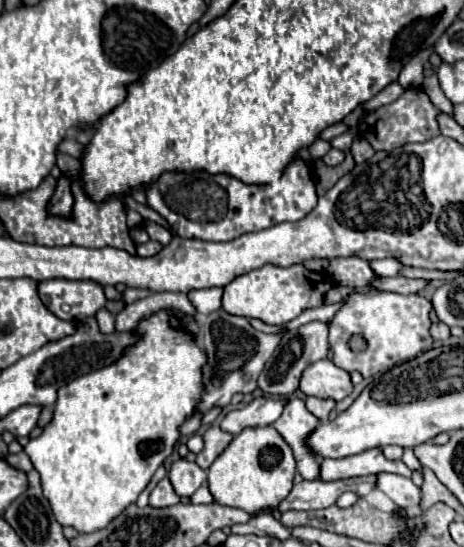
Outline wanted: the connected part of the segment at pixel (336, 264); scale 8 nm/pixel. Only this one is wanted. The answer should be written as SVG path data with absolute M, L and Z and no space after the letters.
M333 258L329 270L333 280L343 286L365 286L373 278L369 262L361 258Z

